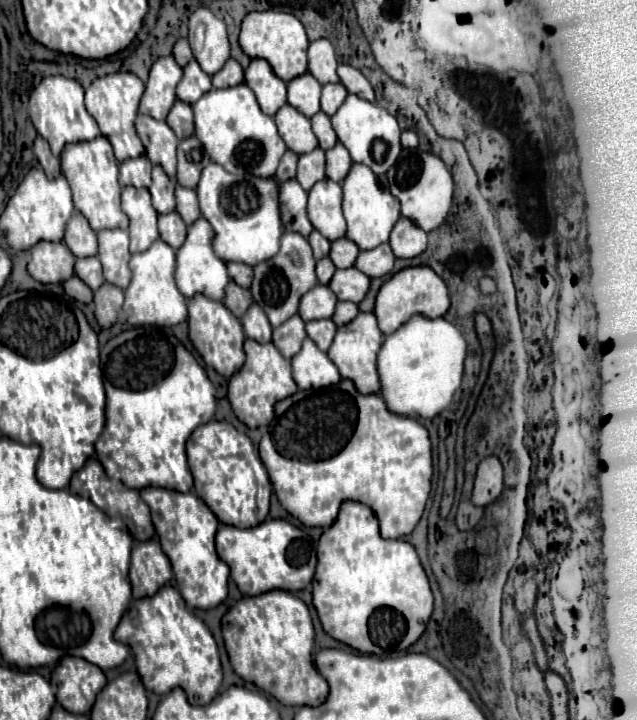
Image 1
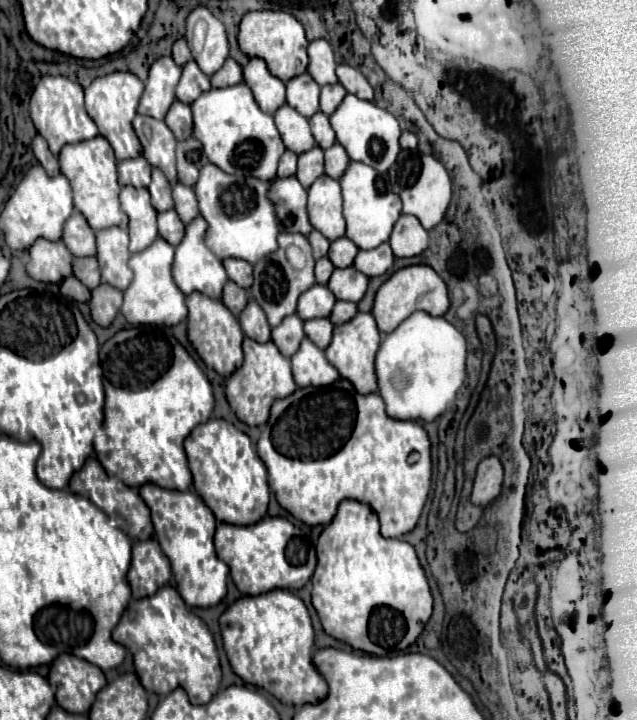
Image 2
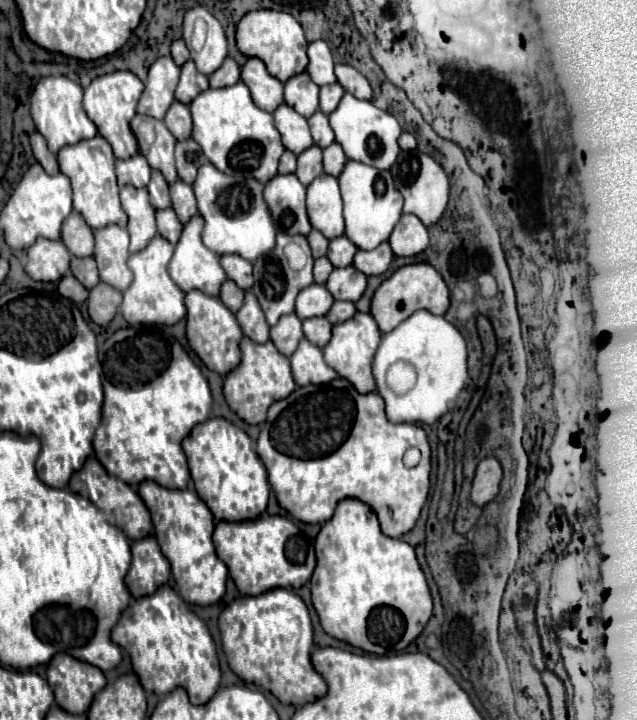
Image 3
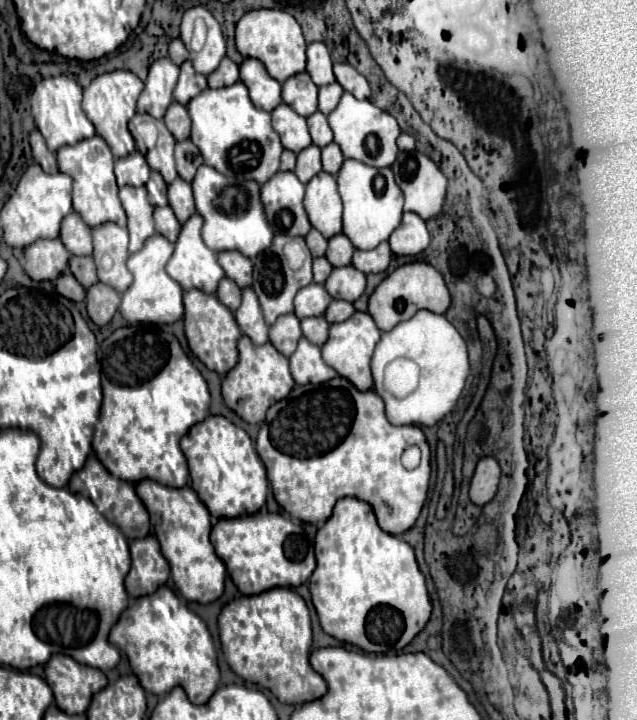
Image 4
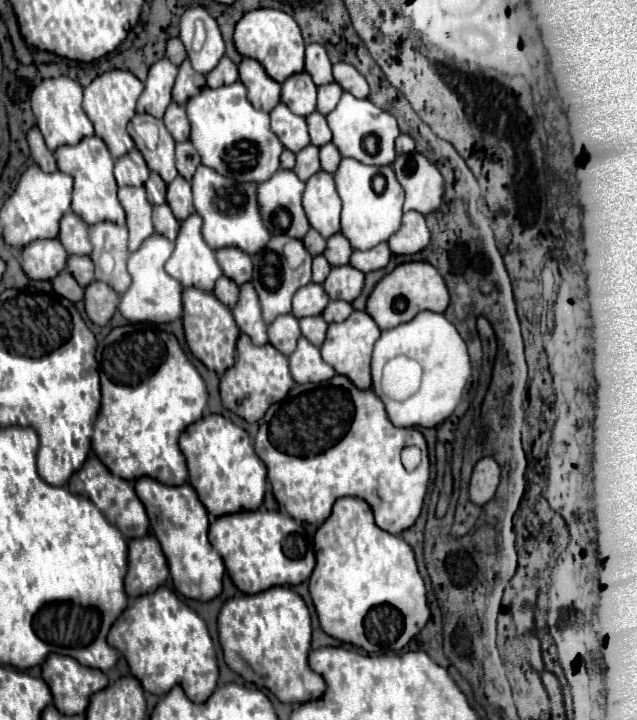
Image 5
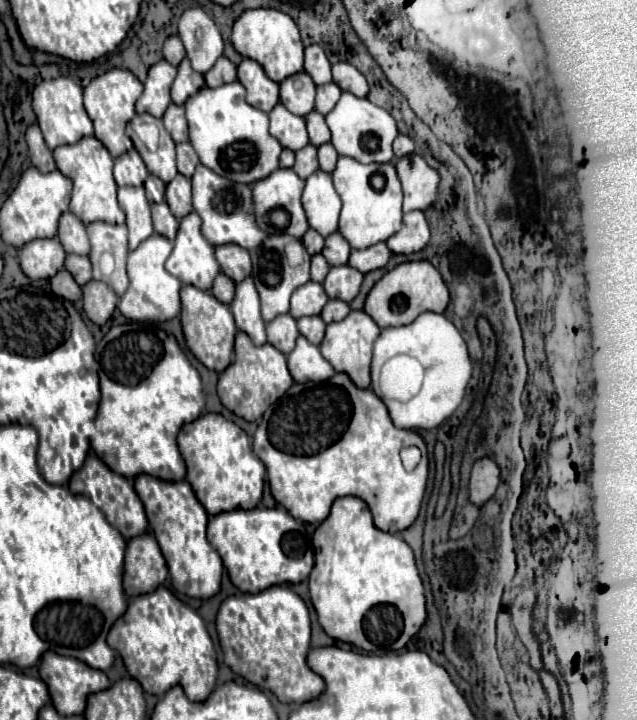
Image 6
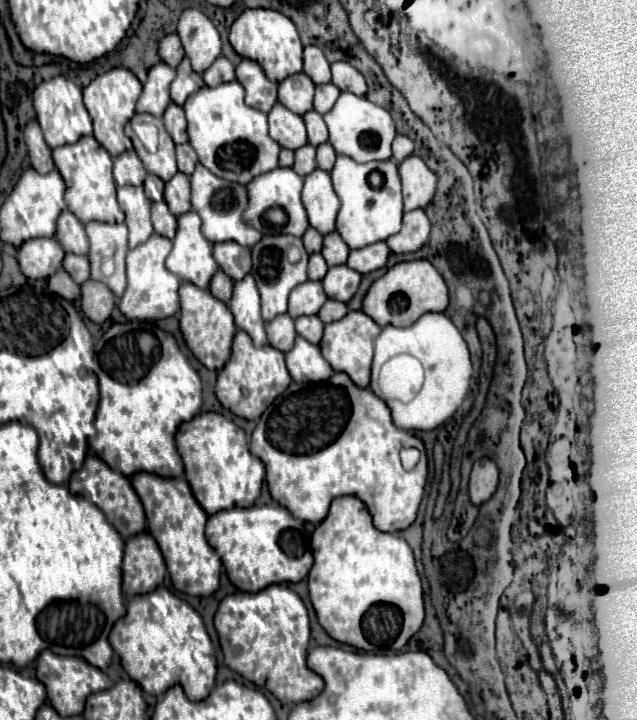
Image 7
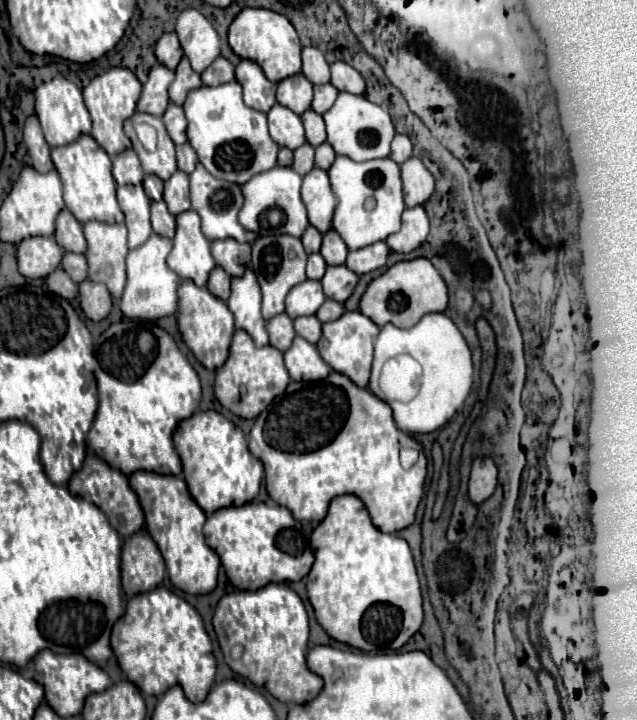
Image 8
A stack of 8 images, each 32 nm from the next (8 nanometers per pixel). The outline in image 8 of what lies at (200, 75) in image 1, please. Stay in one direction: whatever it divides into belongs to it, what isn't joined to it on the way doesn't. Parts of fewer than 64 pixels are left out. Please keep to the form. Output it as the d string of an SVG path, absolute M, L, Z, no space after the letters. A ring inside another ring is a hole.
M182 58L182 62L178 64L176 68L176 78L170 86L170 100L178 106L184 104L188 92L196 90L202 86L202 80L200 80L200 74L196 74L188 62L188 58Z

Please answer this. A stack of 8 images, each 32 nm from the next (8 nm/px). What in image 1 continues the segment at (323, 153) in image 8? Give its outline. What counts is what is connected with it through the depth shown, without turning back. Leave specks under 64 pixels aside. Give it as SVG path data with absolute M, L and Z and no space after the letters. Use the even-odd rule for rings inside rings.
M336 144L326 152L326 176L334 182L342 182L348 176L352 164L354 162L350 158L350 152L342 144Z

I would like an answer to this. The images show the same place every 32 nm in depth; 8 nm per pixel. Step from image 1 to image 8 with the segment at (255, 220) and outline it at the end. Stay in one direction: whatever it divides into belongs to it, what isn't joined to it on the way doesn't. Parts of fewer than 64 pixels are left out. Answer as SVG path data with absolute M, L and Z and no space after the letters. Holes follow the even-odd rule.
M200 162L196 164L196 170L190 174L190 200L192 200L192 210L196 210L198 216L202 218L202 232L210 242L234 238L238 242L252 244L260 236L256 232L248 232L248 228L244 228L238 222L238 212L244 204L242 186L214 178Z

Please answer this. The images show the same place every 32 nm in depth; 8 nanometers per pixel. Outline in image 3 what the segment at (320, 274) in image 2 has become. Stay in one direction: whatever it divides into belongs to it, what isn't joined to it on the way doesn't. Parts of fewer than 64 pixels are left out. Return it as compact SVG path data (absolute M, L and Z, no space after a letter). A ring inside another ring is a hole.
M324 256L324 258L318 258L318 260L314 262L314 282L326 284L328 276L332 274L332 270L334 270L334 266L330 264L330 260L328 260L326 256Z

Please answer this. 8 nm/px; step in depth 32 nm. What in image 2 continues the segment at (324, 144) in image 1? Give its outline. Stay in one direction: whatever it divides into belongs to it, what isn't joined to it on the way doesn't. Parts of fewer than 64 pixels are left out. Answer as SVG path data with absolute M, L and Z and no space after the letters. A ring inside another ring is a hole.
M316 112L310 118L310 128L312 128L312 134L314 134L314 138L316 138L316 142L322 150L330 148L336 142L336 134L334 134L334 130L330 126L330 120L324 112Z

